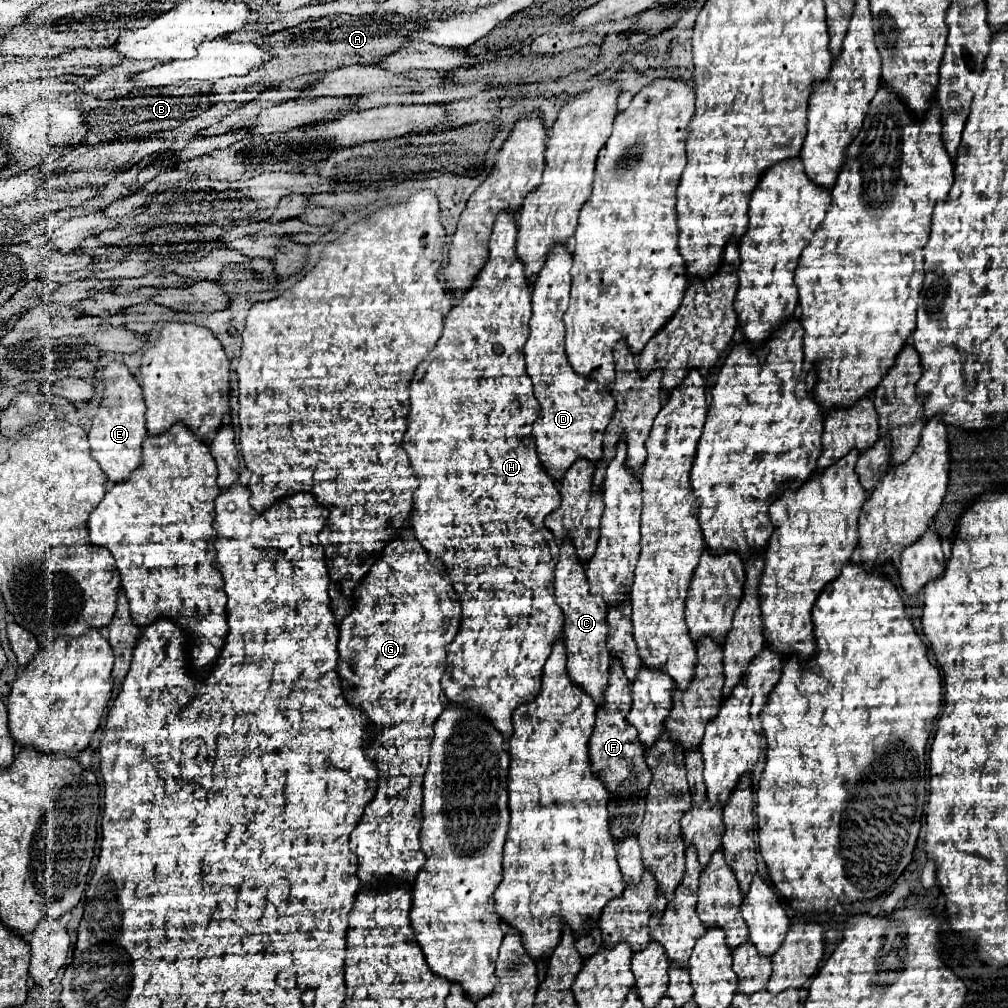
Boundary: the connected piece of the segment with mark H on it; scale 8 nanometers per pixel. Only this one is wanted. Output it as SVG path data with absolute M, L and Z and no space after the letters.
M501 212L497 216L497 222L495 222L495 228L491 234L489 260L487 260L485 268L475 278L473 288L461 296L459 306L451 308L451 312L445 318L443 336L439 338L435 350L429 352L427 360L421 362L417 372L415 372L415 378L413 378L411 388L409 388L411 390L411 410L407 416L407 432L403 436L403 448L409 454L415 476L419 478L419 488L413 494L413 516L411 516L411 526L413 526L415 538L427 550L431 560L443 560L441 562L443 570L445 570L447 578L451 580L451 584L459 596L461 612L463 612L463 620L461 620L461 628L457 632L457 638L453 644L447 646L447 670L445 670L443 680L441 680L443 692L445 692L449 704L469 704L469 708L473 708L481 716L485 716L491 724L495 724L495 728L505 736L505 740L509 740L509 736L513 734L513 726L511 726L513 710L529 700L535 700L535 696L541 690L541 676L543 676L545 660L549 658L555 640L559 640L563 636L563 612L555 604L555 596L553 596L553 570L555 570L555 564L559 560L559 544L557 544L555 536L541 522L533 524L533 520L529 518L529 516L537 516L537 520L543 520L547 514L555 512L559 508L559 492L557 492L555 482L547 476L547 472L543 470L543 466L537 458L537 446L533 444L533 434L531 434L533 420L537 420L537 416L539 416L539 402L533 396L531 378L525 372L525 358L523 358L523 346L529 338L531 286L525 282L523 264L515 256L515 238L517 238L517 224L515 224L513 216L507 212Z

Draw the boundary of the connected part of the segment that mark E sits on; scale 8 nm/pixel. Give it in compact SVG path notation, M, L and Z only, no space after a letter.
M111 362L107 368L99 370L103 376L105 398L99 404L99 412L93 418L93 426L89 430L91 456L99 462L107 480L117 484L121 480L129 480L131 472L141 466L141 444L147 434L145 428L145 402L141 394L141 386L131 376L127 366L119 362Z

